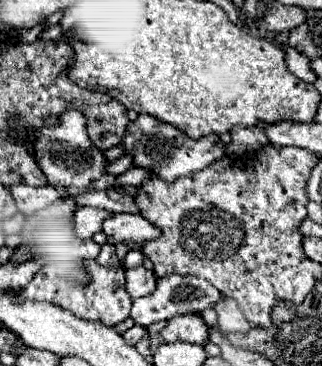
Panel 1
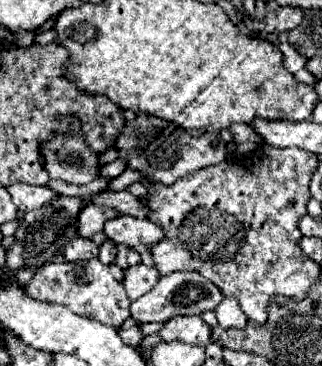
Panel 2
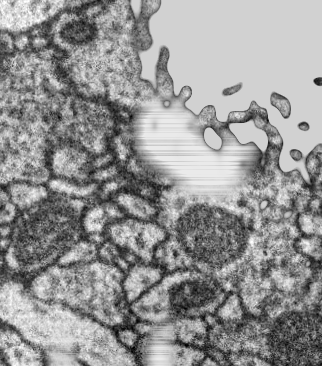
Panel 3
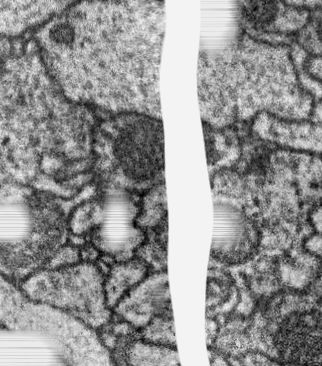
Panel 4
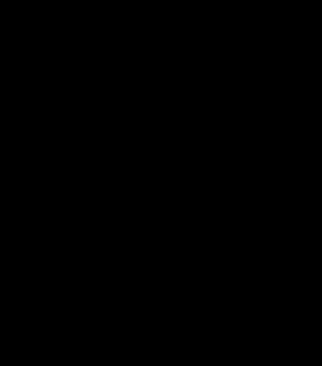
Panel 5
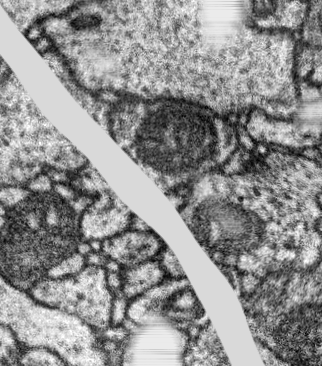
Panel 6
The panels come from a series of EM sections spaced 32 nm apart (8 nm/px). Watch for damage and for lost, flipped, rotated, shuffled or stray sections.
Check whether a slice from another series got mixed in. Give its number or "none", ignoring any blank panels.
none

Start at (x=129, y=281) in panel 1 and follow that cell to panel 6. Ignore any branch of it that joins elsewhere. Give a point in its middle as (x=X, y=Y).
(x=137, y=279)

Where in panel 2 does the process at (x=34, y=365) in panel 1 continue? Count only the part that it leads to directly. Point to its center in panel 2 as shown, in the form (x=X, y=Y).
(x=25, y=360)

